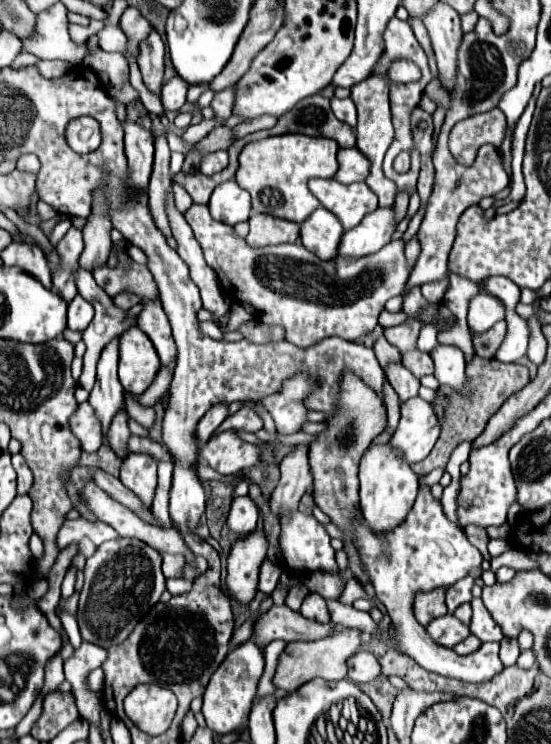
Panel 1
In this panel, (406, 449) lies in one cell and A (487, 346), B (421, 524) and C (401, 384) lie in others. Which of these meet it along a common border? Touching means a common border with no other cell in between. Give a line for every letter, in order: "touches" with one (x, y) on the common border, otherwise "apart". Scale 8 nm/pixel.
A: apart
B: apart
C: touches (408, 398)

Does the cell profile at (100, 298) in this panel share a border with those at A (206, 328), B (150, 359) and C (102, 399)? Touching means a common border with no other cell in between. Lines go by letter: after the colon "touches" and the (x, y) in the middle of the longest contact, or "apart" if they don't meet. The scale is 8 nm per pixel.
A: apart
B: touches (124, 330)
C: touches (98, 362)

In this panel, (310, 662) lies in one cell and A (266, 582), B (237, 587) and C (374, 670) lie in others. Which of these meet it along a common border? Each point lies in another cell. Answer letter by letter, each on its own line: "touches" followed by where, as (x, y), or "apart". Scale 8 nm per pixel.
A: apart
B: apart
C: touches (346, 662)

